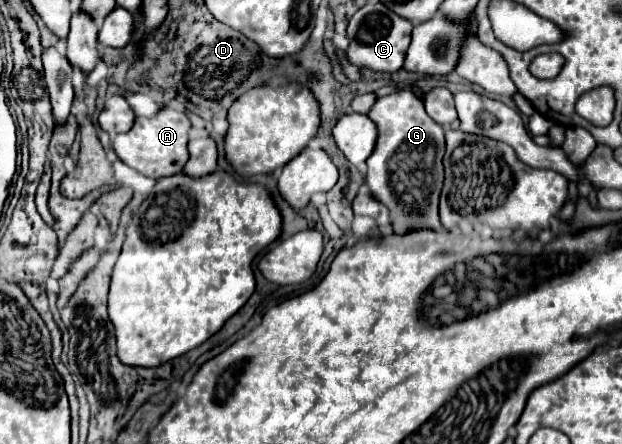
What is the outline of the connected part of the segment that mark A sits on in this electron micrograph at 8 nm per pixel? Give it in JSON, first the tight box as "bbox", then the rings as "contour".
{"bbox":[114,107,192,179],"contour":[[[162,107],[154,117],[136,117],[132,129],[128,133],[120,133],[114,139],[114,151],[122,163],[138,169],[140,173],[158,179],[168,177],[172,173],[182,171],[188,161],[188,131],[192,123],[184,111],[174,111],[170,107]]]}

